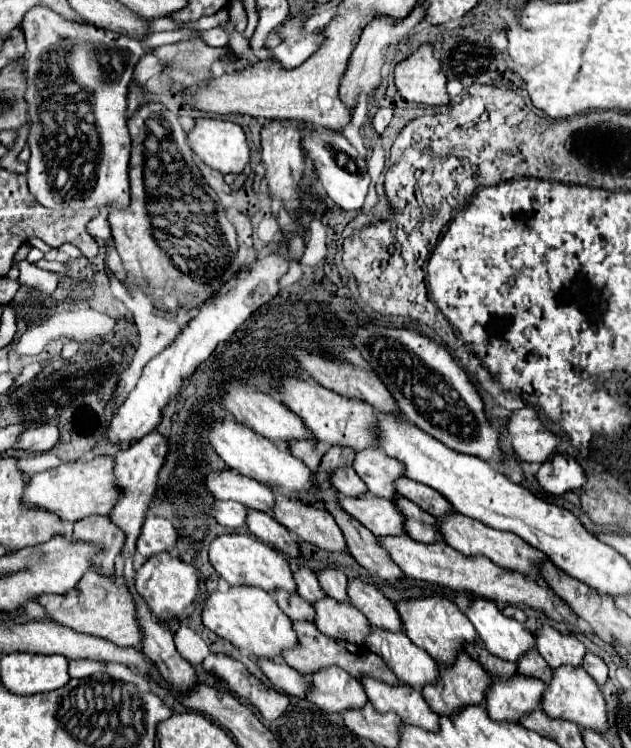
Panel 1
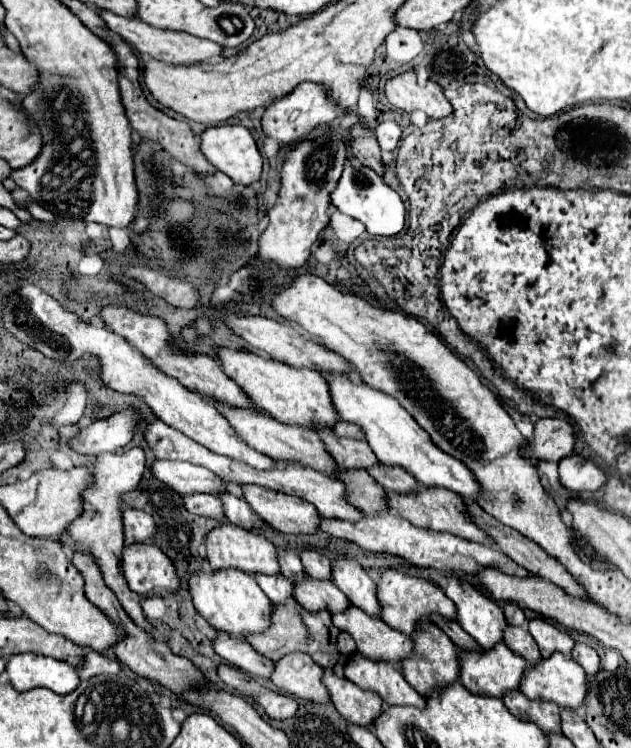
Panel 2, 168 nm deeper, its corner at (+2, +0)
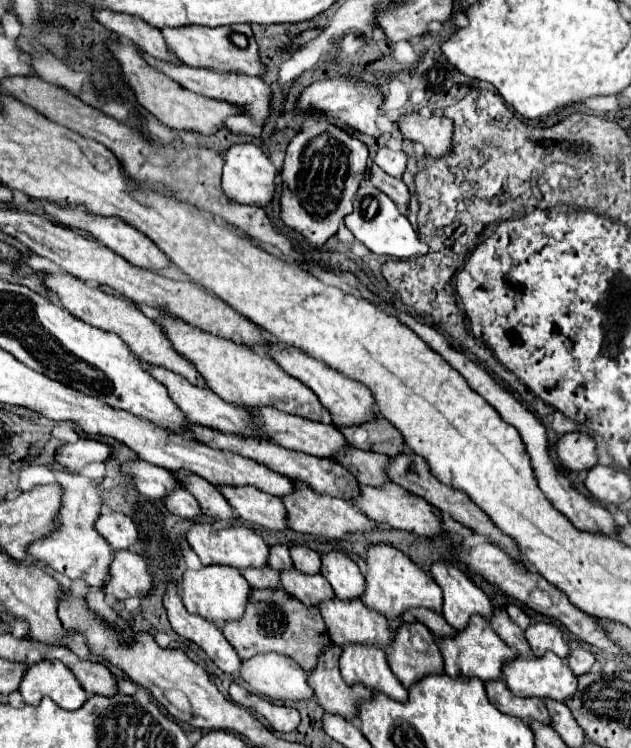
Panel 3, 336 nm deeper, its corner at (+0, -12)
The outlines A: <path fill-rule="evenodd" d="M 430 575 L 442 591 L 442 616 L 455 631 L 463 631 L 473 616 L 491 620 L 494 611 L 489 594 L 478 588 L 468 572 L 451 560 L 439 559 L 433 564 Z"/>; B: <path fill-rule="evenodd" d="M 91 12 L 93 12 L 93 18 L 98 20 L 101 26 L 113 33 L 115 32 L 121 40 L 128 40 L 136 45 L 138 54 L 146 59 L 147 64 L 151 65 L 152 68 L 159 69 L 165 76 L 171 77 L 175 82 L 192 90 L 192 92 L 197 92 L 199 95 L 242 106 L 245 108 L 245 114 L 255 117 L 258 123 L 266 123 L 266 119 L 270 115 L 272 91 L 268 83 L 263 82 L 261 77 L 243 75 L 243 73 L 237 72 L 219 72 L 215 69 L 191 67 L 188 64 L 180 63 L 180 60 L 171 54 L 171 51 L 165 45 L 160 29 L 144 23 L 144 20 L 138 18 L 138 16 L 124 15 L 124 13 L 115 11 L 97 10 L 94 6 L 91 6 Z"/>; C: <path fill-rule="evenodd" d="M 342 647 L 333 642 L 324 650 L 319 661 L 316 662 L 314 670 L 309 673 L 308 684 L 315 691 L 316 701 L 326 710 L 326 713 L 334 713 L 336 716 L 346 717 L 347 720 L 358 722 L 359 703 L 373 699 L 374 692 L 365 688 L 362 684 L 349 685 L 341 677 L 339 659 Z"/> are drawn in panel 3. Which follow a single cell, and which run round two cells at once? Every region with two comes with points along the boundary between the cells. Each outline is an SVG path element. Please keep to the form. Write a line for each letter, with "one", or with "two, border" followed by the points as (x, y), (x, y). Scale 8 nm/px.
A: one
B: two, border (137, 48), (140, 47), (156, 58), (179, 63)
C: one

